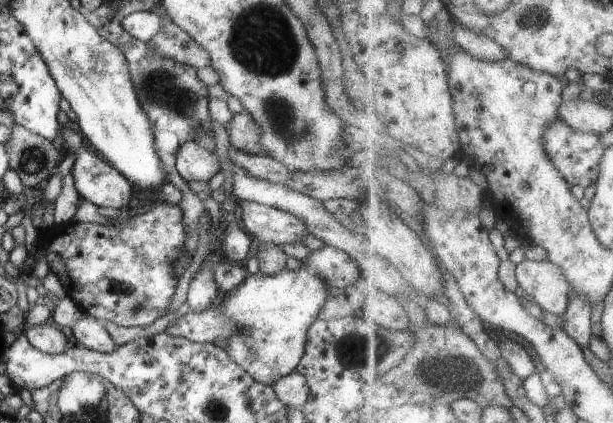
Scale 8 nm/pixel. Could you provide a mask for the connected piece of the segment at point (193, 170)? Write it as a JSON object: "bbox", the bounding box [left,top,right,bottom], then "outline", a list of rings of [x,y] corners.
{"bbox":[176,141,221,182],"outline":[[[197,141],[186,142],[179,148],[176,153],[176,168],[186,182],[208,182],[221,170],[217,156]]]}

